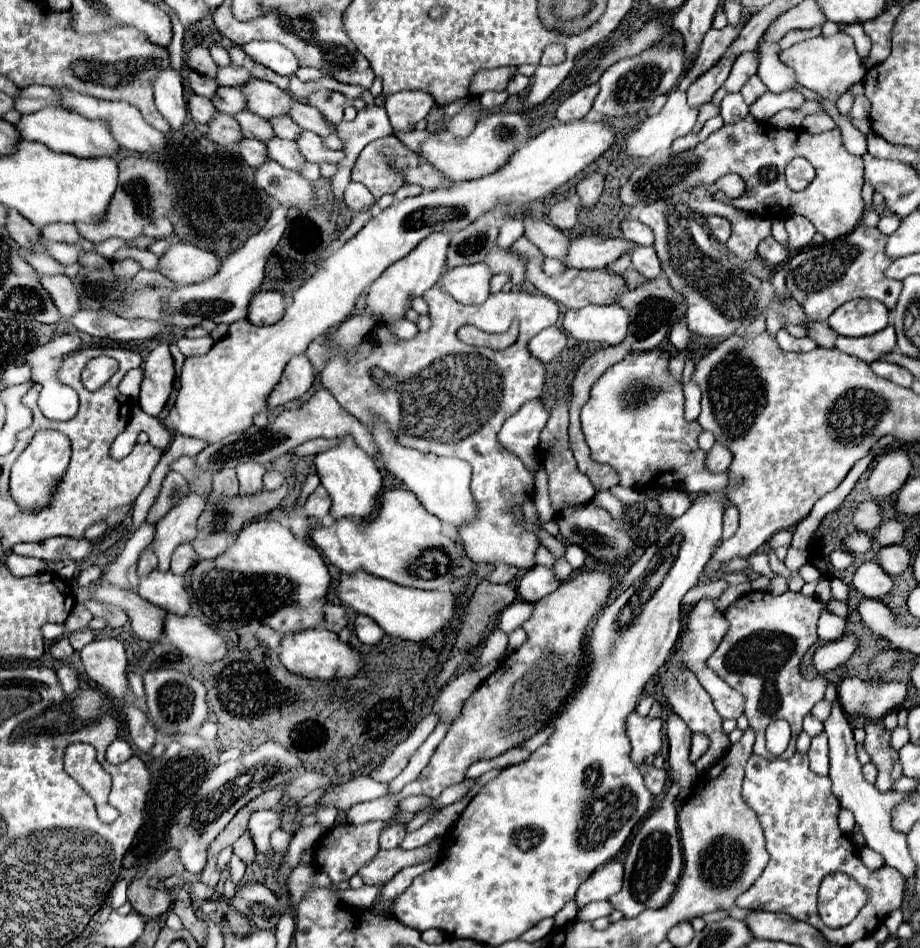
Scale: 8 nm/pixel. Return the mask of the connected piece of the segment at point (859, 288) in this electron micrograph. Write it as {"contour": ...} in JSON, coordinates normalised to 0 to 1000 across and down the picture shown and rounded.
{"contour":[[[936,236],[925,247],[912,253],[897,255],[892,259],[884,259],[879,264],[862,268],[853,278],[853,297],[858,312],[873,323],[877,335],[884,340],[899,338],[914,321],[929,314],[951,314],[960,319],[966,327],[971,327],[977,316],[979,297],[968,295],[960,289],[971,276],[971,272],[962,268],[962,257],[964,249],[960,245]]]}

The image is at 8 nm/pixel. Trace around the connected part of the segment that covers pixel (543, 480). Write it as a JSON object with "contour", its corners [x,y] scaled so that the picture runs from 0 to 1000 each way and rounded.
{"contour":[[[590,492],[586,494],[584,504],[582,504],[582,536],[584,536],[590,551],[603,546],[603,542],[599,538],[599,527],[597,527],[597,521],[595,521],[595,500],[592,500]]]}

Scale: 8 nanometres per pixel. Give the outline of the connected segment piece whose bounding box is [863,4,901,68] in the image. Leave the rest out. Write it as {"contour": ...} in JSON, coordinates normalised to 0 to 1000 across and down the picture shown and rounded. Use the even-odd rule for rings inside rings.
{"contour":[[[971,4],[960,15],[955,15],[953,19],[938,25],[942,38],[949,44],[949,51],[947,51],[947,57],[942,63],[942,72],[960,65],[968,57],[968,36],[971,36],[971,25],[977,15],[979,15],[979,6]]]}

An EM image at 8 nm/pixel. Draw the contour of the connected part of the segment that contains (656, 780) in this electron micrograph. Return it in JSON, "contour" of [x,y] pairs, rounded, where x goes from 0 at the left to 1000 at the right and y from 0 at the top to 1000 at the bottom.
{"contour":[[[697,806],[697,816],[701,821],[701,829],[714,840],[723,833],[725,829],[725,823],[727,823],[727,816],[723,810],[712,810],[710,806]]]}

